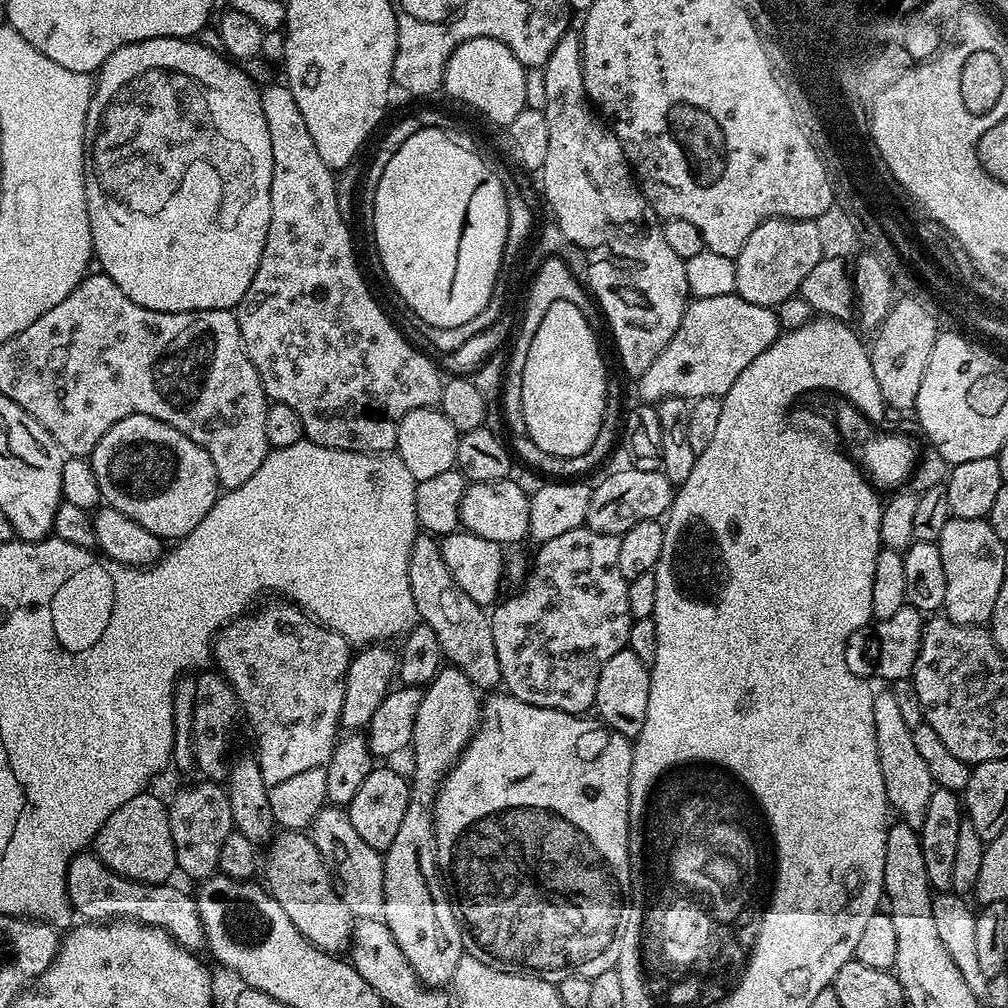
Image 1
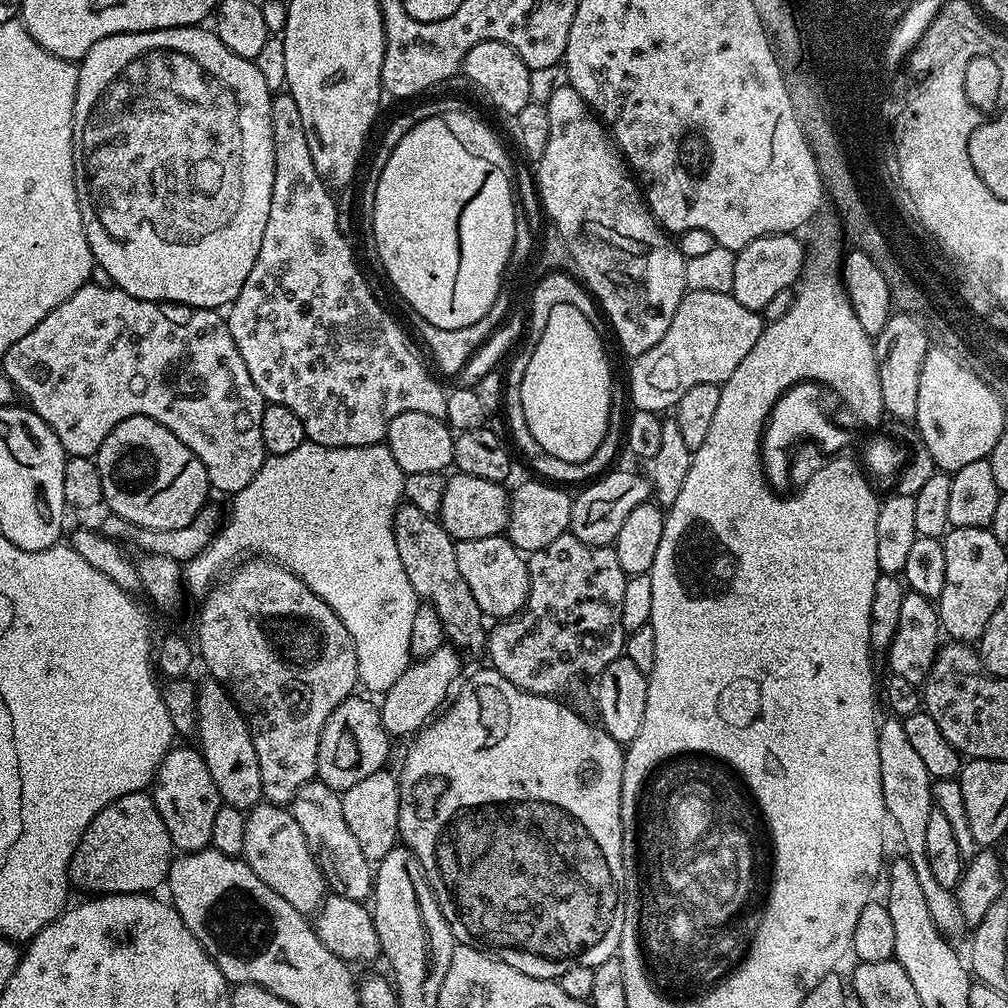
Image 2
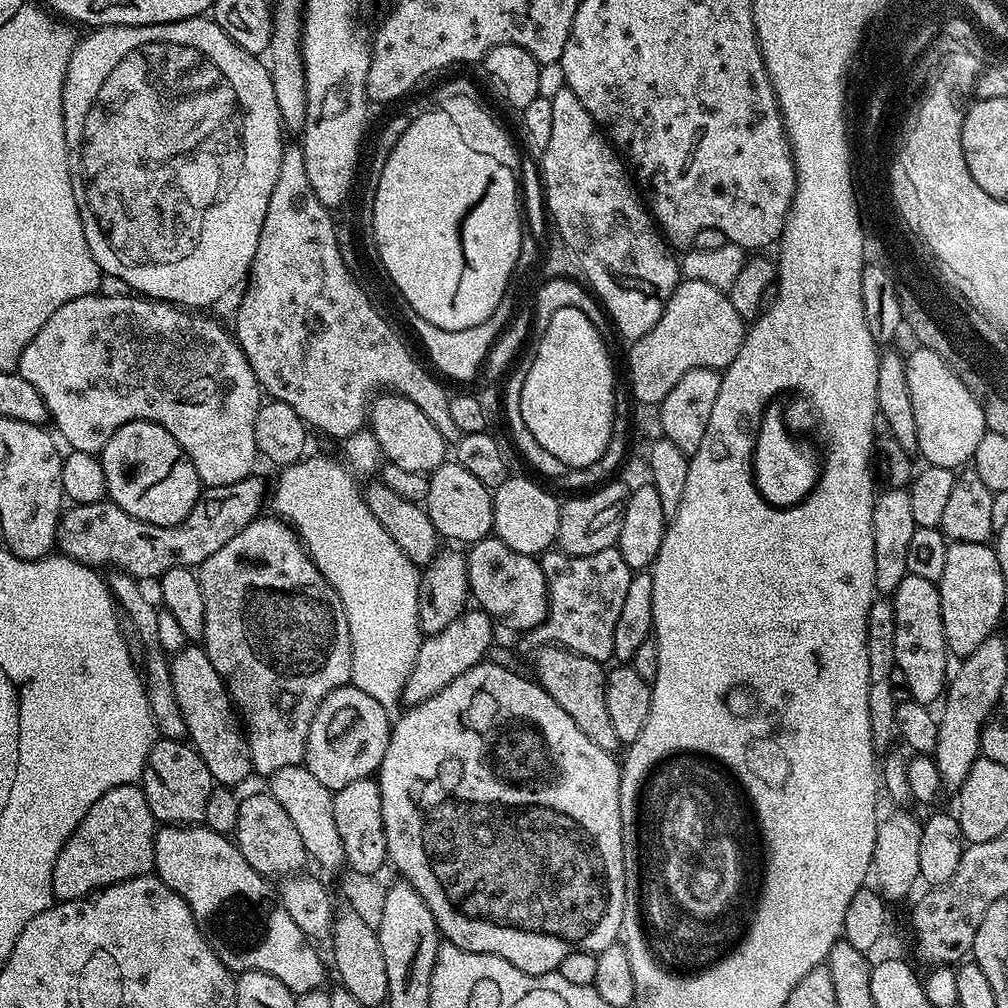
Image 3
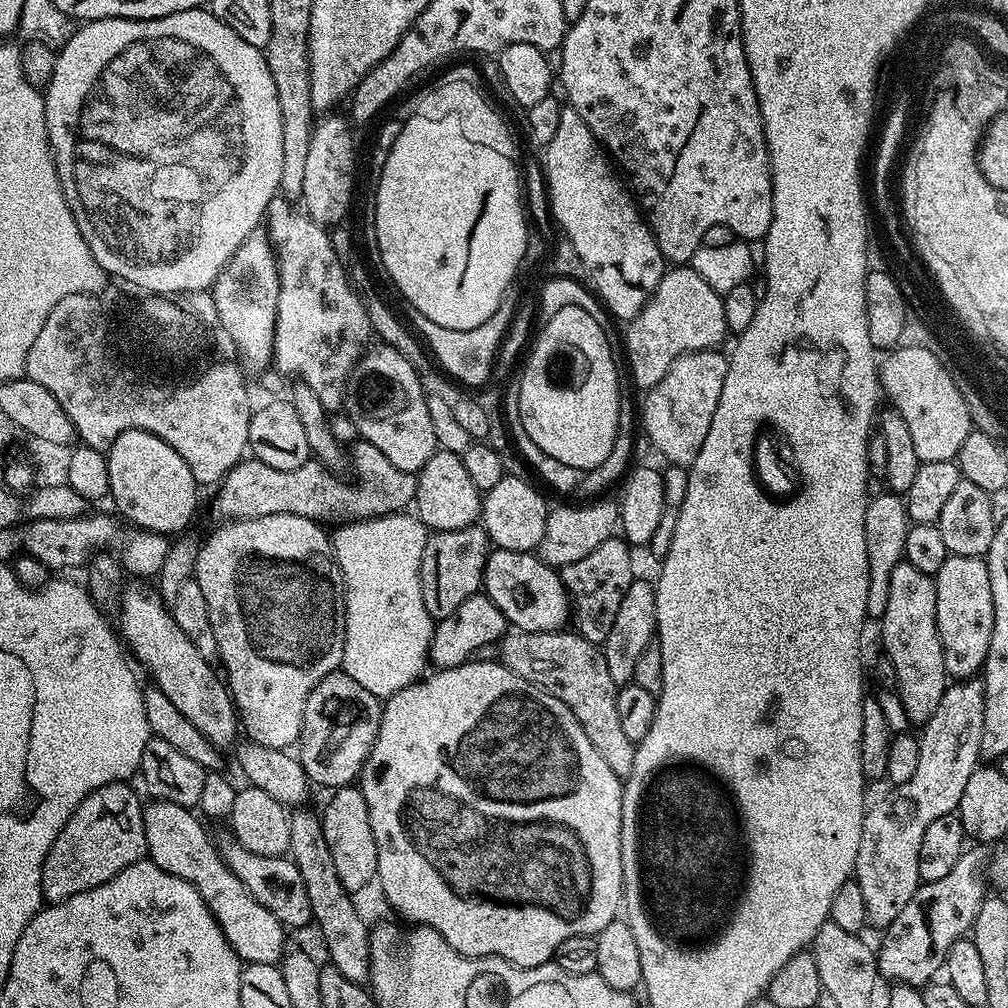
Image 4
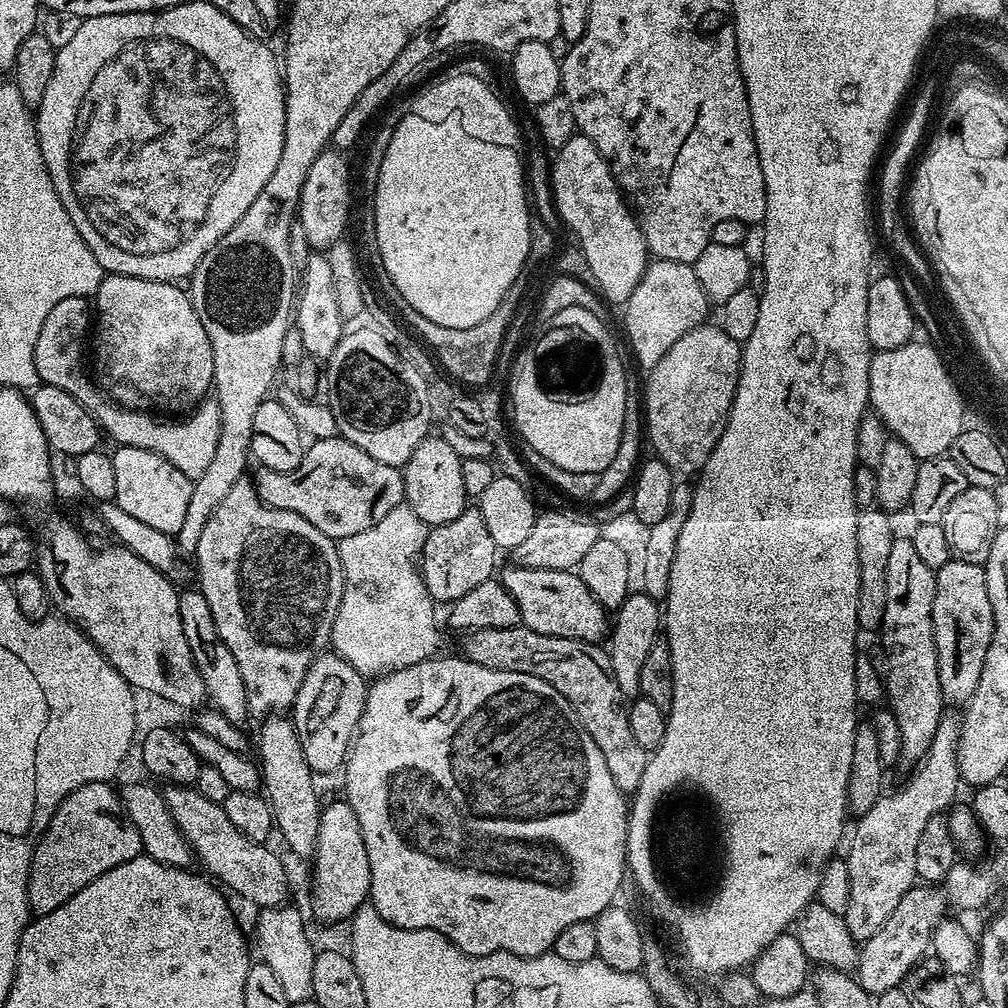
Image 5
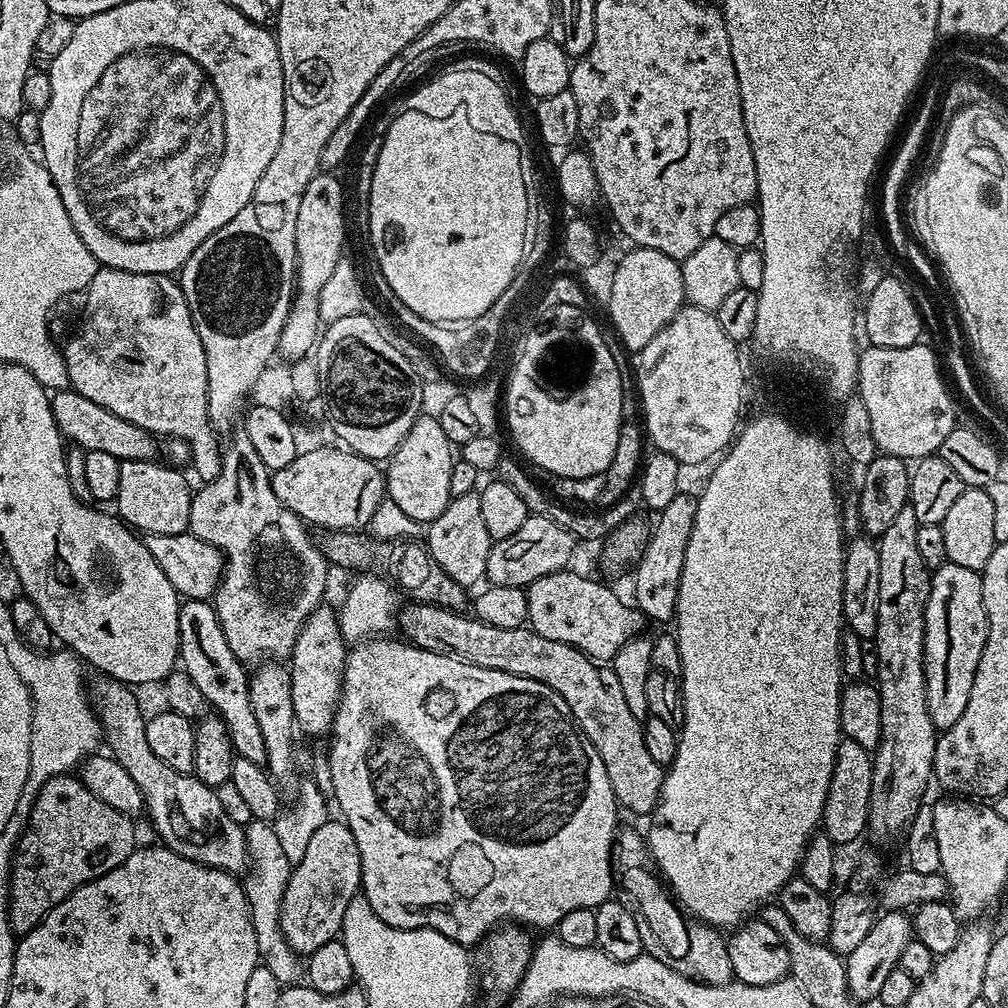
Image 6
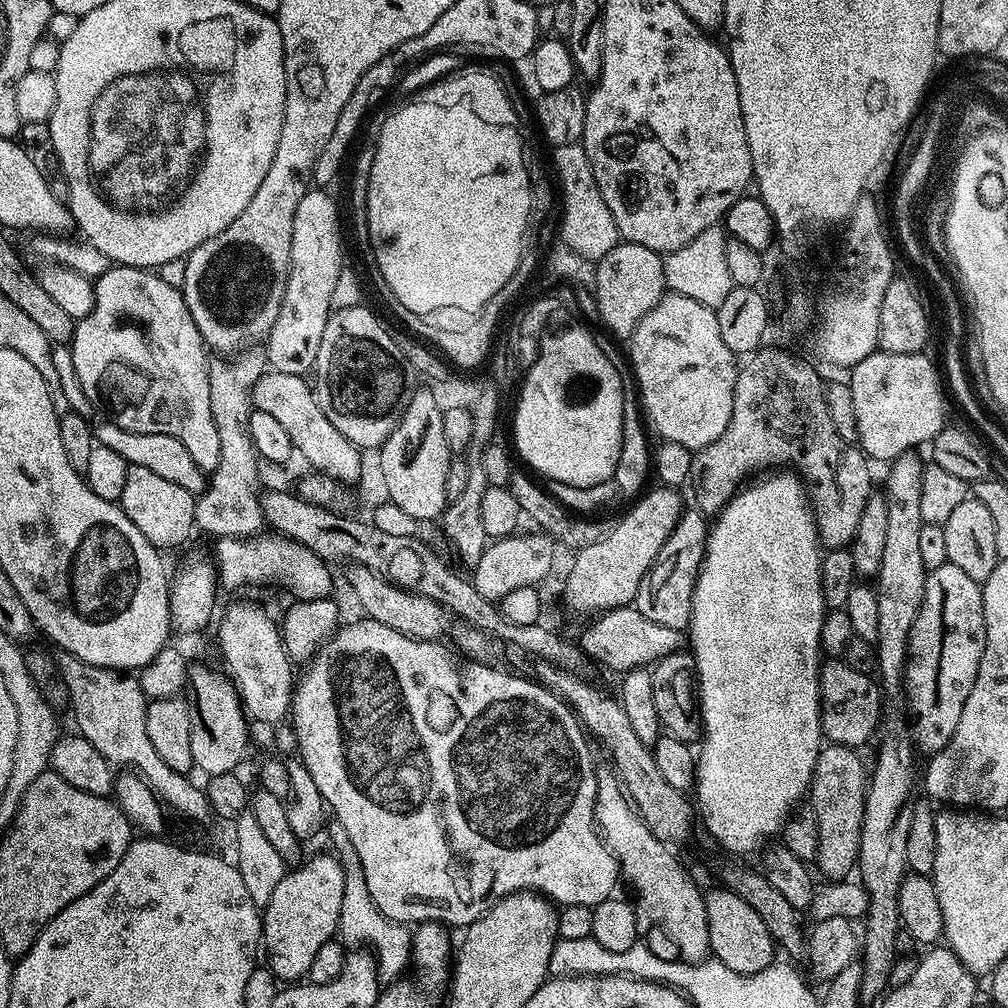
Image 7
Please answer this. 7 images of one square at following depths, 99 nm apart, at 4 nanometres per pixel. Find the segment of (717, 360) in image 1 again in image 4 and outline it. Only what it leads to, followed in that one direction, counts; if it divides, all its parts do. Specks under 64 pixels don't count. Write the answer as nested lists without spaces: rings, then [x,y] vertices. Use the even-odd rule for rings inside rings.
[[[691,266],[669,267],[644,309],[627,328],[624,336],[624,344],[628,347],[626,367],[631,372],[633,385],[641,390],[662,382],[678,357],[707,348],[719,349],[720,343],[730,336],[723,295],[710,290]]]

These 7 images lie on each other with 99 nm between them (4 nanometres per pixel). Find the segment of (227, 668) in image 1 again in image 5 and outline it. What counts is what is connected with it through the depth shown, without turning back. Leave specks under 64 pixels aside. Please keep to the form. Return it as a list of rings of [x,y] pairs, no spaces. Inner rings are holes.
[[[243,478],[234,482],[234,486],[226,494],[226,498],[222,498],[222,502],[218,502],[218,508],[207,519],[206,526],[202,529],[202,536],[198,540],[194,560],[196,560],[194,576],[200,579],[198,590],[210,605],[210,614],[214,614],[214,626],[218,630],[222,642],[226,642],[230,654],[234,654],[234,662],[238,662],[238,671],[242,674],[242,682],[246,686],[249,713],[253,717],[260,716],[259,718],[287,713],[298,694],[298,686],[302,686],[302,678],[306,674],[306,670],[316,661],[317,656],[329,647],[332,639],[334,618],[338,614],[344,593],[344,571],[337,541],[322,534],[322,530],[318,530],[318,526],[310,526],[310,522],[306,522],[306,518],[302,518],[298,514],[290,514],[290,510],[278,510],[274,506],[264,504],[262,498],[258,498],[255,483],[251,479]]]

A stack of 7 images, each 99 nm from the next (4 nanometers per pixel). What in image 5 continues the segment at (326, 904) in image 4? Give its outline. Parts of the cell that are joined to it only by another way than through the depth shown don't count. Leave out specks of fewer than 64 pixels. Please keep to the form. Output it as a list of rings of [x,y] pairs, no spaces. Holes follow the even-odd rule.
[[[273,714],[263,721],[260,728],[260,769],[262,788],[266,798],[272,808],[273,823],[277,833],[281,834],[286,842],[285,847],[300,856],[311,859],[315,855],[318,838],[318,822],[320,821],[320,810],[322,800],[318,798],[318,792],[314,786],[315,777],[309,764],[306,762],[305,755],[302,754],[302,742],[298,742],[296,727],[293,726],[291,719],[285,718],[280,714]]]

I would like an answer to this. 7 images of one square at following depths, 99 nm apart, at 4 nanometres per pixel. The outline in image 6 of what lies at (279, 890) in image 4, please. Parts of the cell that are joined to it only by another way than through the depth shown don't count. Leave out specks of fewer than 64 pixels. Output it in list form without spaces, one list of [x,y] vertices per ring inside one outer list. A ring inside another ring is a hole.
[[[100,674],[87,689],[89,701],[100,719],[102,740],[107,751],[134,778],[142,790],[144,812],[152,819],[152,828],[160,835],[159,843],[182,854],[182,858],[217,868],[223,872],[240,874],[247,869],[248,847],[242,825],[226,815],[218,802],[215,788],[206,786],[194,774],[185,774],[166,766],[157,758],[146,742],[145,718],[135,704],[131,687],[121,680]]]

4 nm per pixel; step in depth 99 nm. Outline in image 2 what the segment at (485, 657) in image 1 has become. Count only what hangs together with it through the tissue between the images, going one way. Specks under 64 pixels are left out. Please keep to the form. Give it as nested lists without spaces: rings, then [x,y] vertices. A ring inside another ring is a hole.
[[[407,502],[397,508],[392,528],[406,578],[417,597],[438,611],[447,641],[463,653],[481,655],[487,645],[488,632],[482,624],[486,617],[458,571],[455,540],[435,517],[423,514],[422,510]]]

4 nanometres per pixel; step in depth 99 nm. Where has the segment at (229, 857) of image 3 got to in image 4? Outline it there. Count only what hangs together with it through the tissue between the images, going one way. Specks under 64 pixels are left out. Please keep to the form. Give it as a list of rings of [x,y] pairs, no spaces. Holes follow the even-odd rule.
[[[152,800],[144,804],[144,829],[148,850],[147,859],[153,860],[166,874],[174,874],[174,878],[182,878],[202,894],[202,902],[212,912],[230,946],[239,954],[241,961],[249,964],[281,963],[286,951],[283,924],[234,878],[234,870],[226,866],[220,857],[220,850],[215,839],[208,837],[204,829],[205,821],[193,809],[183,808],[174,802]]]

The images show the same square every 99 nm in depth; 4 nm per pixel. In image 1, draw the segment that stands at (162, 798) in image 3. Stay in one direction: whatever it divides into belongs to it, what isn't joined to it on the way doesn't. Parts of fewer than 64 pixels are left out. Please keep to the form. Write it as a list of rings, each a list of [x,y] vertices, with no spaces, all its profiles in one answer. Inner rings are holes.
[[[197,779],[197,784],[184,788],[168,804],[170,834],[174,838],[176,867],[195,882],[217,875],[218,853],[222,842],[234,829],[227,791],[215,780]]]

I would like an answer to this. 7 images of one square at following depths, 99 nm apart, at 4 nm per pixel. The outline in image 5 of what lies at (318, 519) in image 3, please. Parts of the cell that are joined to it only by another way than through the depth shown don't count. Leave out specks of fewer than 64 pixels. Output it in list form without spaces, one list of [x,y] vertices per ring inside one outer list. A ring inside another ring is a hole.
[[[405,502],[390,510],[390,514],[386,514],[382,522],[370,526],[370,530],[362,530],[362,534],[350,534],[350,538],[339,541],[344,593],[340,609],[334,618],[330,644],[335,655],[350,662],[350,666],[354,666],[354,670],[358,670],[365,678],[375,678],[385,672],[392,672],[395,668],[414,666],[437,655],[440,632],[436,629],[436,612],[432,609],[434,601],[426,590],[418,567],[418,557],[424,548],[429,527]]]

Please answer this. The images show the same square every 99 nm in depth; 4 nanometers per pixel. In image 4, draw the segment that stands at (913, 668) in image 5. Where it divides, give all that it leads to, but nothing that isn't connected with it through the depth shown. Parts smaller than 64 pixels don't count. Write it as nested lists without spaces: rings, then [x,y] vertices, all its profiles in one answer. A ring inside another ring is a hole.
[[[902,562],[894,566],[894,574],[890,574],[890,598],[886,598],[886,610],[879,617],[880,640],[884,643],[883,655],[894,662],[896,675],[895,692],[902,698],[902,710],[906,710],[909,725],[922,726],[938,710],[938,702],[942,702],[942,694],[948,689],[950,677],[946,670],[946,662],[942,654],[942,642],[938,634],[938,618],[936,617],[936,581],[931,576],[922,574],[914,566]]]

